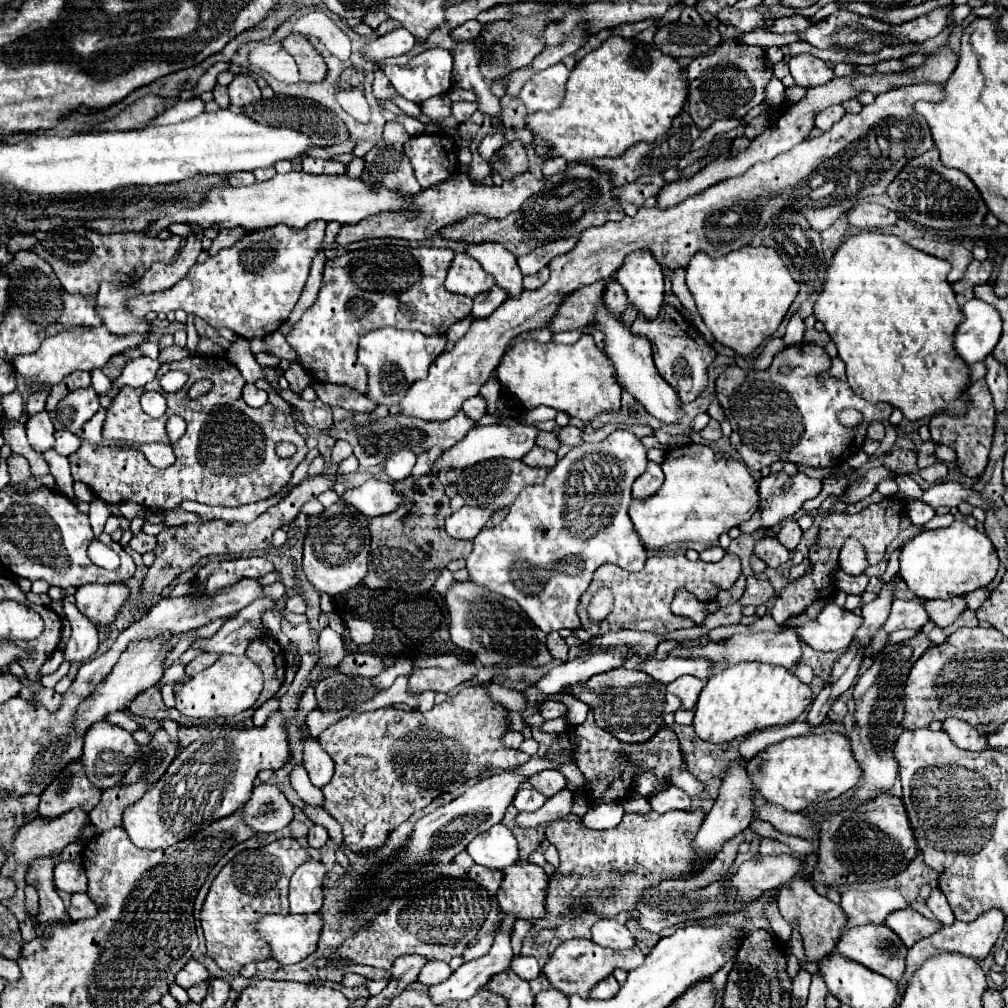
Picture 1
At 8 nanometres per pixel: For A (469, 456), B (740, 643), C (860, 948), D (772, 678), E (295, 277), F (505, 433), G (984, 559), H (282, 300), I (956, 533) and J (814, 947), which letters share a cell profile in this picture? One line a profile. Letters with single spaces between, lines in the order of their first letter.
A F
B
C
D
E H
G I
J

